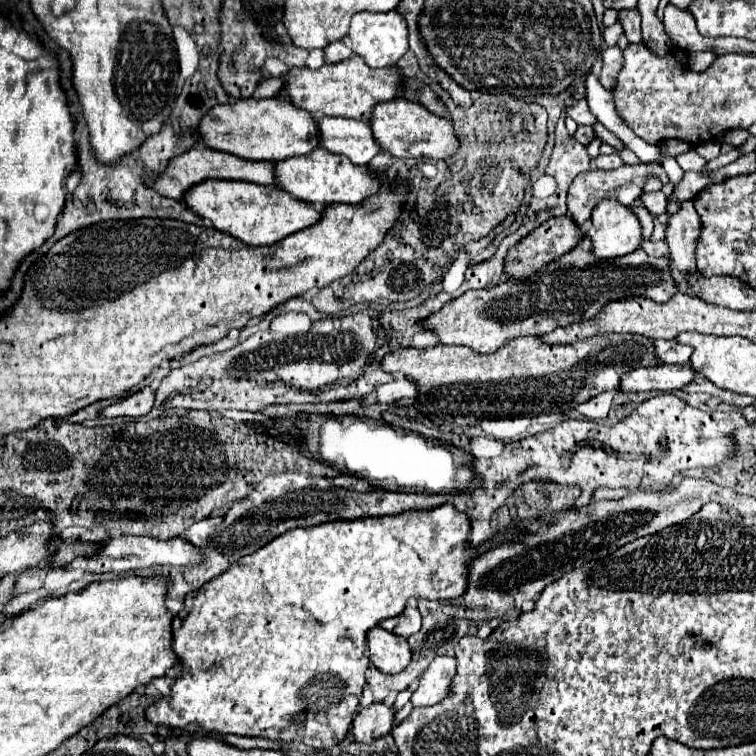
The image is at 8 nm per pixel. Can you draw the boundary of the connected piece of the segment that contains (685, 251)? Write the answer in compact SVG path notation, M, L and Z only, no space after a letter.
M684 201L680 211L670 217L668 229L666 229L666 241L670 247L670 259L672 267L680 271L684 277L698 275L694 249L700 235L700 215L694 209L692 201Z

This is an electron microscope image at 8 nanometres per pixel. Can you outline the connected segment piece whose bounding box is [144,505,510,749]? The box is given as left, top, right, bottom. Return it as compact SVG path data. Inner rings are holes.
M442 505L442 507L436 507L434 511L410 511L410 515L378 517L378 519L370 517L370 519L358 519L358 523L346 523L346 521L324 523L324 525L318 525L318 527L308 527L308 529L288 531L286 535L280 535L278 539L270 541L266 547L258 549L254 555L246 555L246 559L240 559L240 561L238 561L230 571L222 573L218 579L212 579L210 583L202 585L198 591L192 591L190 595L184 597L184 609L182 609L182 611L174 617L174 621L172 621L172 649L174 649L174 653L176 653L178 659L180 659L182 673L178 675L176 683L170 687L170 693L168 693L168 695L160 697L156 703L152 703L150 707L146 707L144 717L146 717L150 723L154 723L154 725L164 725L164 727L178 729L178 731L182 731L182 733L194 733L194 735L196 735L196 733L222 733L222 735L234 733L234 735L242 735L242 737L266 737L266 739L278 739L278 741L300 741L300 743L310 745L310 747L316 747L316 749L320 749L320 747L322 747L322 749L330 749L330 747L338 745L338 743L346 737L346 733L348 733L348 729L350 729L350 723L352 723L352 719L354 719L354 713L356 713L356 707L358 707L358 699L360 699L362 687L364 687L364 683L366 683L366 677L364 677L364 675L366 675L366 669L368 669L368 665L370 665L368 657L364 655L364 651L366 651L366 643L364 643L364 641L366 641L366 631L370 631L372 627L376 627L382 619L388 619L388 617L400 615L400 613L404 611L404 607L406 607L406 599L410 599L410 597L424 597L424 599L454 599L454 597L462 595L462 591L466 591L466 561L470 561L472 555L486 551L486 547L492 547L492 545L504 543L504 539L510 537L510 533L500 533L498 539L496 539L496 543L492 541L492 543L484 543L484 545L480 545L480 547L468 547L468 545L466 545L466 537L468 537L468 533L470 533L470 521L468 521L468 517L462 515L462 513L458 513L458 511L454 509L454 505Z

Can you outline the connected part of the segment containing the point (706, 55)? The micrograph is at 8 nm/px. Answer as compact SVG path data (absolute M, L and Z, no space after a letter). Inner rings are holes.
M704 51L704 53L690 53L690 61L688 61L688 67L690 71L694 73L702 73L706 71L712 63L714 63L716 55L712 51Z

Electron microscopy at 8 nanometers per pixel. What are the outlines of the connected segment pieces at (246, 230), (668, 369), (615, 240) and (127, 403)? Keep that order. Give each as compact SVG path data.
M212 179L200 183L198 187L194 187L194 191L190 191L190 195L184 197L184 203L188 203L188 207L202 219L210 221L214 229L224 231L248 245L272 245L296 231L318 223L322 217L320 209L292 197L284 189L248 181Z
M684 363L684 365L658 365L658 367L638 367L638 371L630 371L622 375L620 391L624 393L640 393L640 391L660 391L670 393L676 389L684 389L692 379L696 371Z
M602 199L592 211L590 239L598 257L620 257L640 247L642 225L630 207L616 199Z
M150 387L140 389L134 395L128 395L120 399L118 403L112 403L104 407L98 415L100 417L118 417L118 415L128 415L128 417L140 417L146 415L154 405L154 391Z

